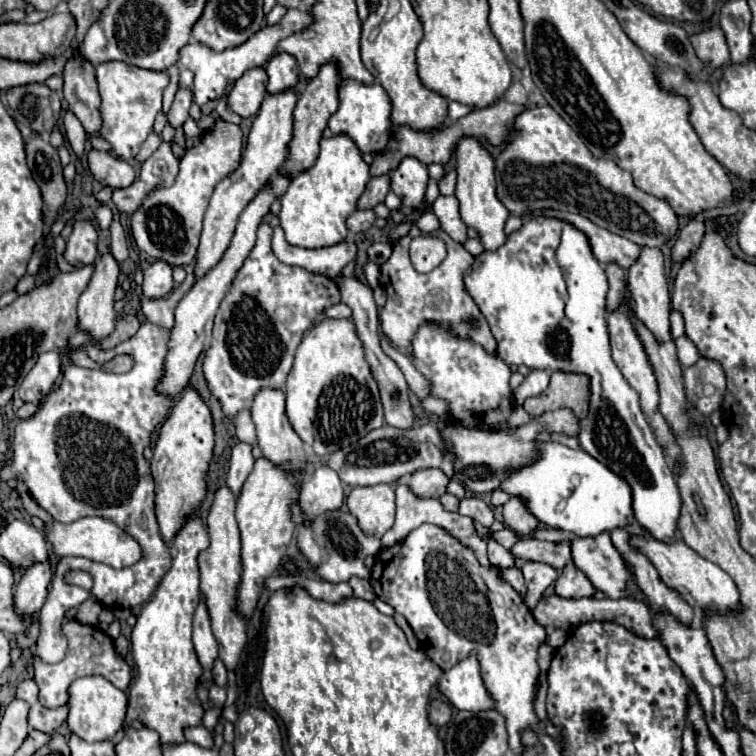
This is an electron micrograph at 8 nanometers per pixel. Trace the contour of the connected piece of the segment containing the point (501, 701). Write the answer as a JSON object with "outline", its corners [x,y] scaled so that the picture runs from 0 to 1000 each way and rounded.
{"outline":[[[553,696],[545,701],[534,717],[524,717],[524,722],[505,725],[497,733],[497,746],[492,749],[489,772],[500,791],[513,796],[524,804],[524,810],[534,812],[540,825],[545,828],[550,844],[556,847],[556,857],[563,862],[569,873],[574,873],[585,886],[595,886],[608,876],[608,870],[619,870],[624,860],[630,860],[630,870],[635,876],[635,889],[640,897],[640,907],[646,918],[651,918],[651,926],[656,929],[656,939],[667,944],[669,963],[672,963],[672,979],[675,992],[680,997],[693,997],[688,992],[688,966],[693,960],[704,960],[709,966],[709,974],[728,974],[735,984],[746,987],[741,981],[743,971],[730,960],[725,952],[714,952],[706,942],[706,926],[709,926],[709,902],[714,894],[714,884],[709,876],[712,854],[722,844],[722,833],[706,820],[704,810],[693,799],[690,788],[669,770],[661,770],[656,757],[651,751],[640,751],[630,743],[624,728],[611,722],[606,714],[601,714],[590,701],[579,696]]]}

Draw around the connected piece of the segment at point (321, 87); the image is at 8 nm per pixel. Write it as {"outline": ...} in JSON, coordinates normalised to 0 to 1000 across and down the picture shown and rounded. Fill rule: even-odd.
{"outline":[[[434,82],[434,87],[426,87],[423,95],[418,98],[418,103],[413,103],[413,108],[405,111],[402,122],[394,130],[392,146],[389,146],[389,183],[384,188],[384,204],[381,204],[378,214],[373,217],[370,228],[392,233],[394,228],[399,228],[415,217],[415,212],[421,209],[421,201],[423,201],[421,188],[434,164],[434,156],[444,148],[444,140],[450,140],[447,114],[450,114],[450,93],[444,93],[444,87],[439,87],[439,82]]]}

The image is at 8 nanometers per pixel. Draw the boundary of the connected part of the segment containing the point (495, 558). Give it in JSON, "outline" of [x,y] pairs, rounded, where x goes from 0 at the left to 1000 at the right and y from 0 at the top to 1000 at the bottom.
{"outline":[[[646,704],[646,738],[648,738],[648,743],[651,743],[653,749],[659,749],[659,751],[680,749],[680,735],[651,712],[651,704]]]}

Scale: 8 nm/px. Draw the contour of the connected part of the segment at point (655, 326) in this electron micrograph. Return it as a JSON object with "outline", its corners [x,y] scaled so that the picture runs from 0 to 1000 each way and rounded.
{"outline":[[[849,328],[847,341],[831,357],[831,376],[833,376],[836,394],[841,399],[839,413],[841,413],[844,423],[865,442],[868,452],[873,452],[873,455],[886,452],[889,450],[889,442],[886,442],[886,386],[884,386],[884,376],[878,368],[878,341],[870,328]]]}

